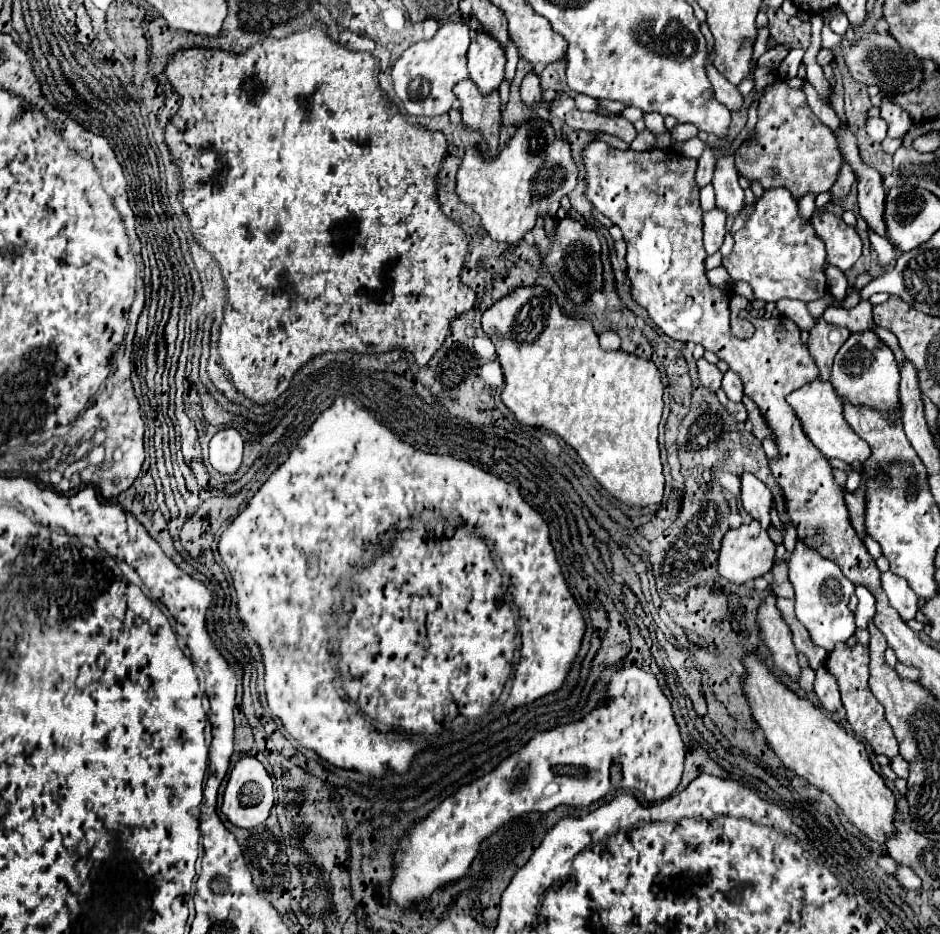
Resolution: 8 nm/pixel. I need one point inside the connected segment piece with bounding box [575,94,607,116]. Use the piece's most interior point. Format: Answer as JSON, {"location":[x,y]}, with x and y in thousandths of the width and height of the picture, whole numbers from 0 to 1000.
{"location":[620,109]}

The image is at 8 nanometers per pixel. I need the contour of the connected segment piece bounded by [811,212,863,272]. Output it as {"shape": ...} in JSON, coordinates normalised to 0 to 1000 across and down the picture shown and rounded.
{"shape":[[[884,227],[867,229],[863,233],[867,244],[867,253],[876,257],[880,266],[880,281],[895,287],[897,291],[903,289],[916,274],[916,255],[912,253],[910,244],[901,242],[895,231]]]}

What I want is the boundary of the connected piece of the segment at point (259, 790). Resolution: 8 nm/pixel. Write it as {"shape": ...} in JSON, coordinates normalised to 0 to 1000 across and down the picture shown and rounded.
{"shape":[[[273,812],[252,814],[252,818],[246,822],[241,844],[239,844],[239,850],[237,850],[237,863],[235,863],[235,869],[244,876],[244,880],[254,884],[254,887],[276,884],[286,876],[290,861],[293,861],[293,846],[290,846],[288,831],[280,822],[280,818]]]}

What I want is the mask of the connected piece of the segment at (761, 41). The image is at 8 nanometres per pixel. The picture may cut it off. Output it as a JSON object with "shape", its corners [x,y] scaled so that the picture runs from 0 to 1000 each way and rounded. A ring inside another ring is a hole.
{"shape":[[[816,28],[806,31],[805,45],[803,45],[801,54],[801,74],[805,71],[804,69],[807,61],[816,55],[815,46],[818,40],[819,35]],[[812,36],[814,36],[814,41],[812,41]]]}

